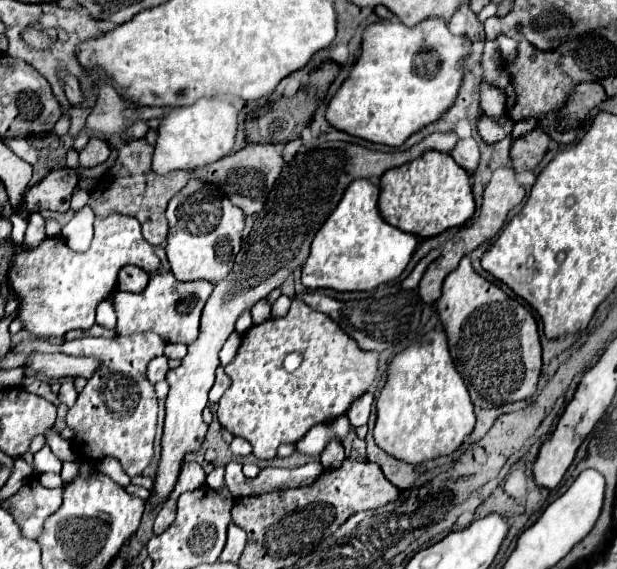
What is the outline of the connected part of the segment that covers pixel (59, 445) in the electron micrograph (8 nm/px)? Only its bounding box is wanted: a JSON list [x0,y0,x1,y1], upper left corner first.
[47,427,75,461]

